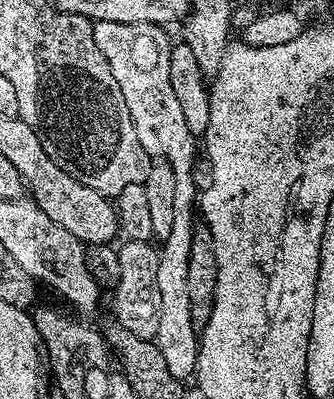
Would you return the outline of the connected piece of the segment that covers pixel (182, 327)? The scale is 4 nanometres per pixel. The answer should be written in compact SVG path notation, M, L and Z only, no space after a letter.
M97 22L93 25L94 40L106 56L110 64L110 72L114 72L114 80L118 80L118 88L122 88L122 100L126 100L126 108L130 108L130 120L134 120L134 128L138 132L138 140L142 140L142 148L146 148L149 156L159 156L174 168L174 224L170 224L170 236L162 239L158 260L158 332L154 339L158 352L166 359L166 369L170 376L188 380L196 373L198 348L200 340L197 327L192 325L190 316L190 292L186 285L186 268L190 266L190 244L192 231L198 225L198 186L192 179L192 169L196 166L196 150L198 154L198 138L186 128L186 119L182 116L182 107L174 96L174 87L170 85L170 52L173 43L164 35L164 26L156 26L153 22Z

